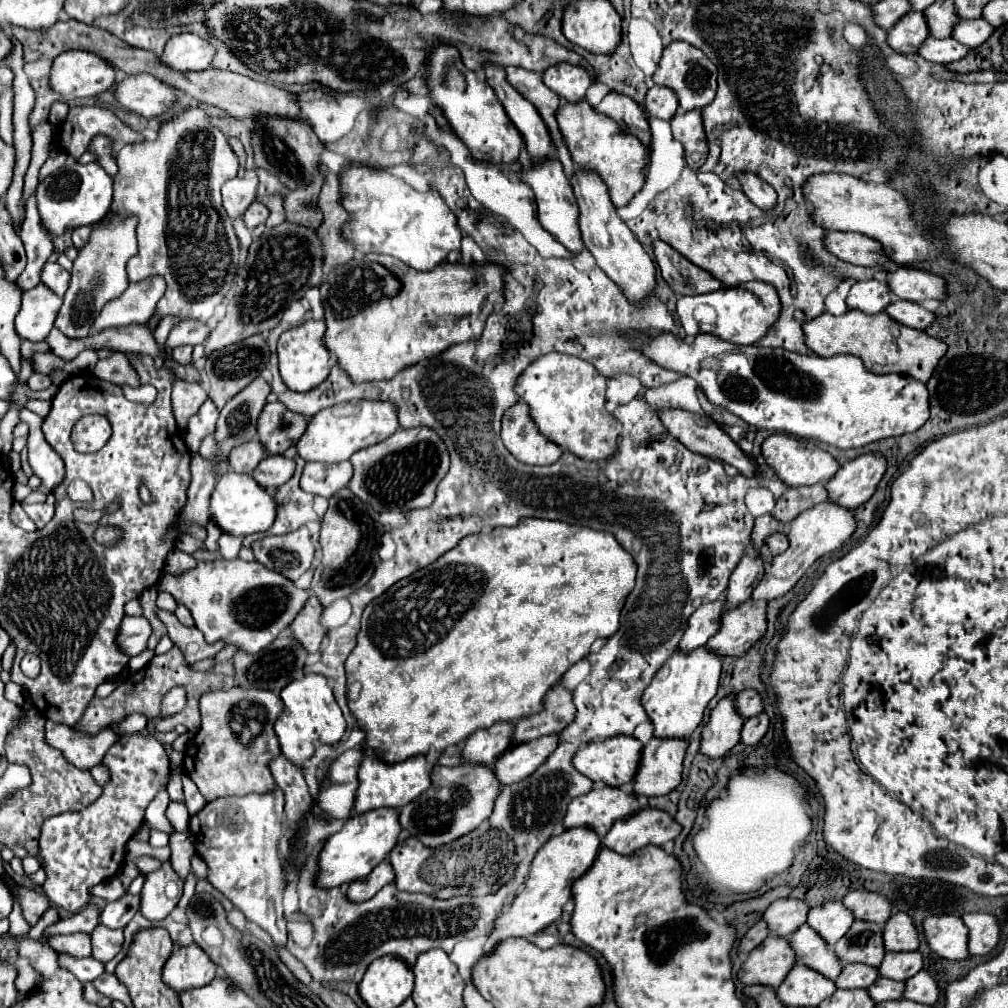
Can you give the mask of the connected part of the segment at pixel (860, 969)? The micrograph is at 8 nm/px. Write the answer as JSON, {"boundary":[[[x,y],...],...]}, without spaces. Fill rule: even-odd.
{"boundary":[[[844,964],[840,976],[834,980],[834,984],[836,984],[836,988],[854,990],[854,988],[870,986],[870,982],[874,982],[876,978],[878,978],[878,968],[870,970],[870,966],[862,966],[862,964]]]}

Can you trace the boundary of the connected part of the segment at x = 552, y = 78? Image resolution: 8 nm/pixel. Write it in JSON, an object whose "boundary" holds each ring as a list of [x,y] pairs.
{"boundary":[[[568,62],[550,66],[542,76],[544,84],[568,102],[584,100],[588,86],[594,82],[594,78],[584,66],[572,66]]]}

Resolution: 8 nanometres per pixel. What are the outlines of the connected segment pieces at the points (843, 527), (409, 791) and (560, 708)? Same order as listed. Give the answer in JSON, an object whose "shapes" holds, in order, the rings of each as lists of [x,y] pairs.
{"shapes":[[[[826,500],[826,502],[818,504],[818,506],[814,506],[812,510],[804,510],[788,526],[790,548],[784,554],[774,556],[772,564],[766,568],[766,574],[764,574],[762,582],[756,586],[752,598],[772,600],[772,598],[784,596],[820,556],[824,556],[826,552],[832,552],[832,550],[840,548],[852,536],[854,530],[856,530],[854,512],[848,510],[848,508],[838,506],[832,500]]],[[[368,754],[362,764],[360,764],[360,786],[358,786],[358,794],[356,794],[356,810],[358,812],[366,812],[366,810],[376,810],[376,808],[384,808],[384,806],[394,806],[394,808],[402,808],[404,804],[412,802],[416,796],[420,796],[424,790],[430,788],[430,774],[432,774],[434,762],[428,760],[424,754],[412,756],[404,762],[382,762],[382,758],[378,754]]],[[[558,682],[554,690],[550,690],[550,694],[546,696],[544,708],[540,712],[516,722],[514,738],[516,742],[528,742],[546,734],[558,734],[574,720],[574,714],[576,706],[572,702],[572,690]]]]}

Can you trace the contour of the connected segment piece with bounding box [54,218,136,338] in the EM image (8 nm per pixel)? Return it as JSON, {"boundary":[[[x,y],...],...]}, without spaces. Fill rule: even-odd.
{"boundary":[[[126,218],[126,222],[114,222],[114,226],[94,224],[88,244],[80,250],[78,258],[74,260],[70,290],[64,294],[64,304],[58,312],[54,326],[62,330],[68,338],[86,338],[102,306],[118,298],[118,294],[122,294],[128,288],[126,262],[134,254],[134,218]]]}

